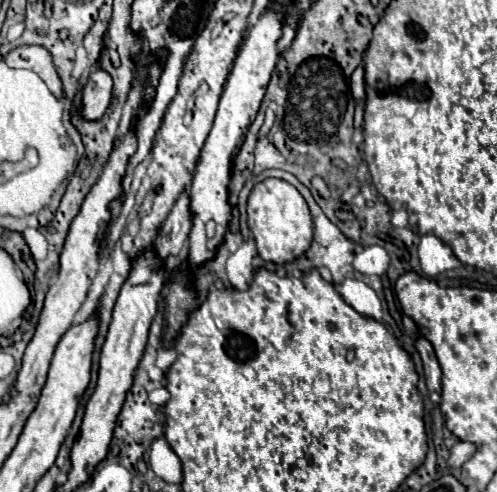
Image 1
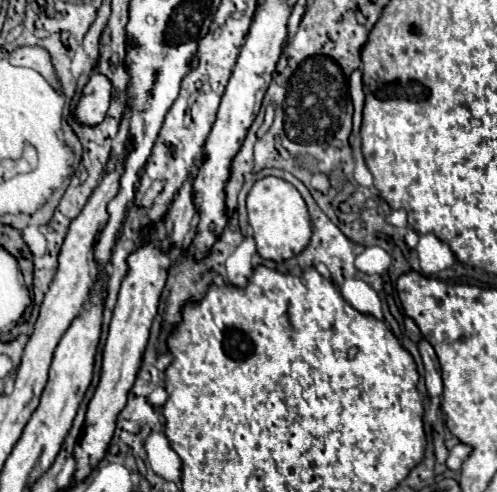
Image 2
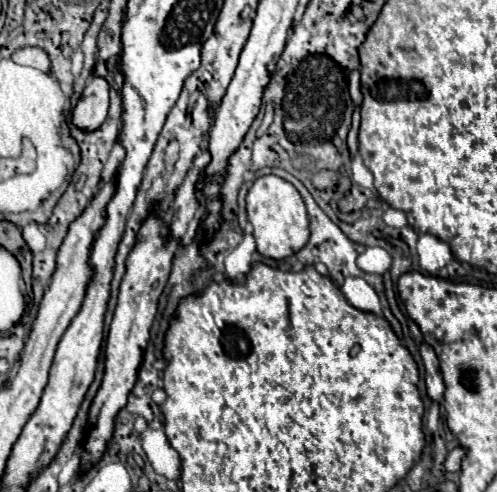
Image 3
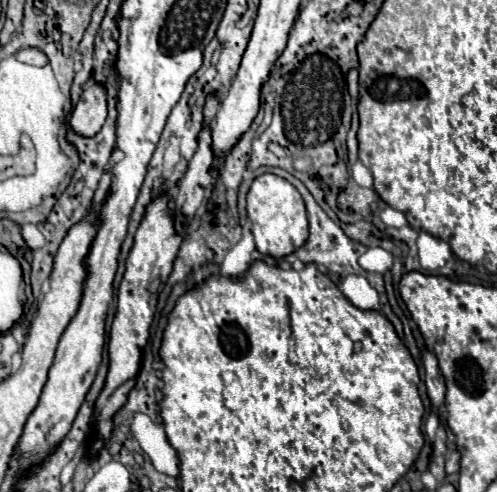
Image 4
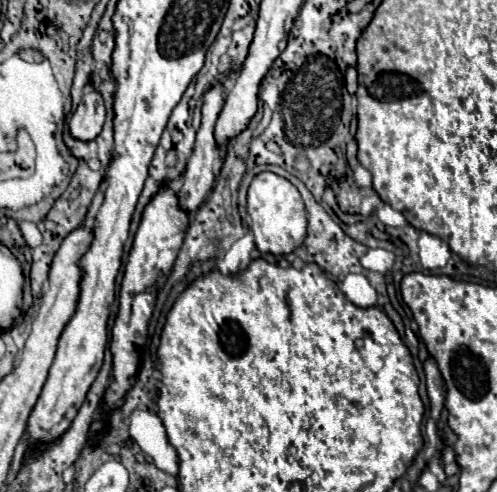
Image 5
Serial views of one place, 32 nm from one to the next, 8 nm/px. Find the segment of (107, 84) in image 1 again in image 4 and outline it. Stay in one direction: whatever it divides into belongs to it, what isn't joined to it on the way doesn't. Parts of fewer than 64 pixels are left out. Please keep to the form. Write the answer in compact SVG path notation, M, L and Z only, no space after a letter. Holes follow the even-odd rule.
M92 82L72 112L70 128L84 138L92 138L100 132L104 120L106 120L104 88L100 88L100 84L96 84L96 82Z

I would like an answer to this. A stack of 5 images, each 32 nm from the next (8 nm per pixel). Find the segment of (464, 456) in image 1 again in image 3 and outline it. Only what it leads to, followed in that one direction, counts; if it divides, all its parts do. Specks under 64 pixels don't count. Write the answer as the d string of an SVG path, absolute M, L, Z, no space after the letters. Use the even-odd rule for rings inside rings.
M454 448L448 458L446 458L446 470L448 472L458 472L460 470L460 460L464 456L464 448Z

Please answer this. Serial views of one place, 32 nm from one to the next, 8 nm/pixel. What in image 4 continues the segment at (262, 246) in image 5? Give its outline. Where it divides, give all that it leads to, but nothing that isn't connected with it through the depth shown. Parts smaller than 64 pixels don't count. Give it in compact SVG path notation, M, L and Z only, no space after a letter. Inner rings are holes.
M262 174L254 178L248 190L248 218L252 220L252 234L256 248L262 254L282 258L292 254L308 238L308 218L300 192L284 178L276 174Z

